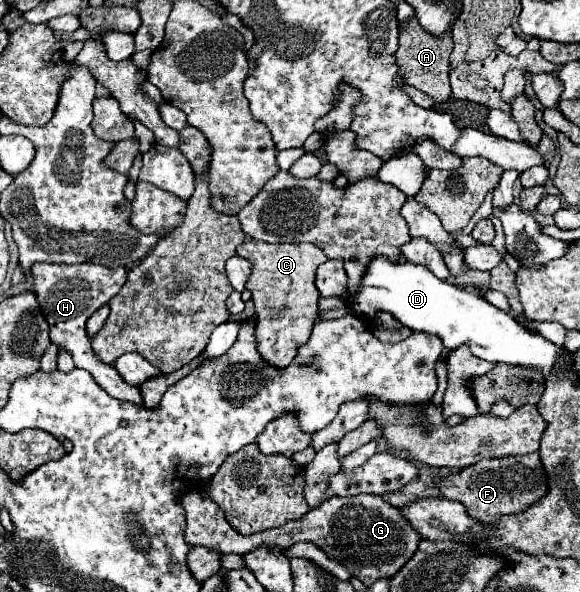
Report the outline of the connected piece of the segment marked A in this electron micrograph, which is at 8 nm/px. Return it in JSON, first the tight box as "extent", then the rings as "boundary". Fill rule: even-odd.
{"extent":[396,16,454,102],"boundary":[[[412,16],[408,22],[400,24],[400,48],[396,52],[396,62],[400,66],[400,74],[408,86],[414,86],[422,92],[426,92],[430,98],[436,102],[446,102],[450,98],[450,82],[448,82],[448,72],[450,72],[450,52],[454,48],[450,32],[444,32],[444,36],[434,36],[428,34]]]}

